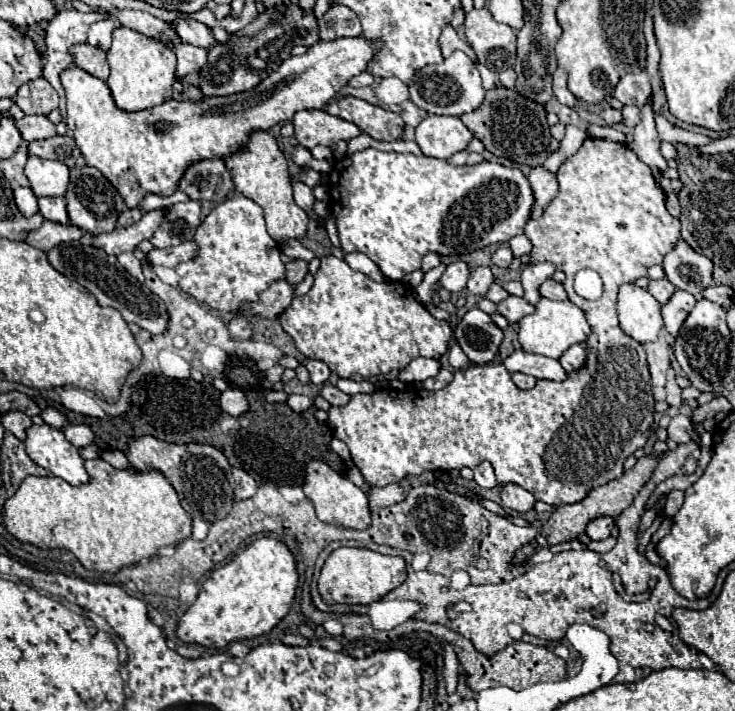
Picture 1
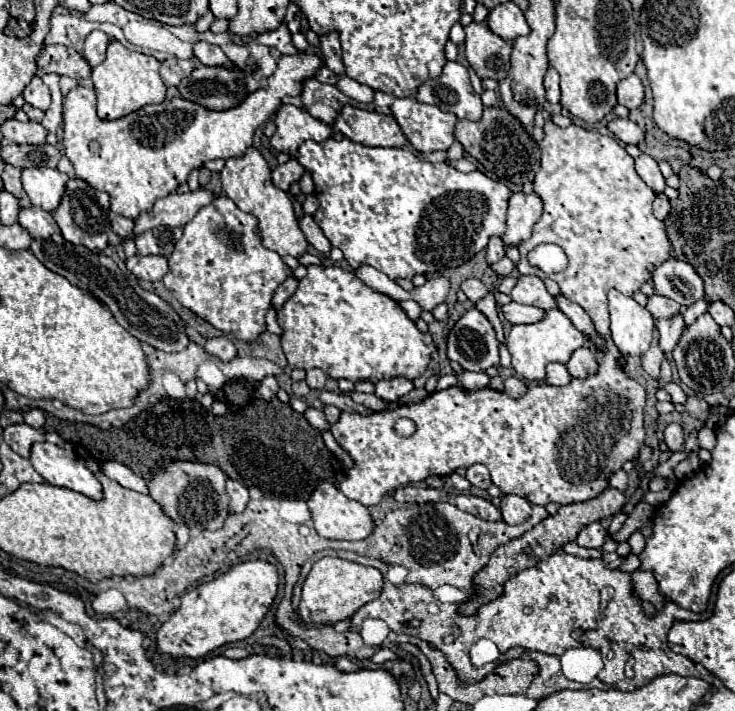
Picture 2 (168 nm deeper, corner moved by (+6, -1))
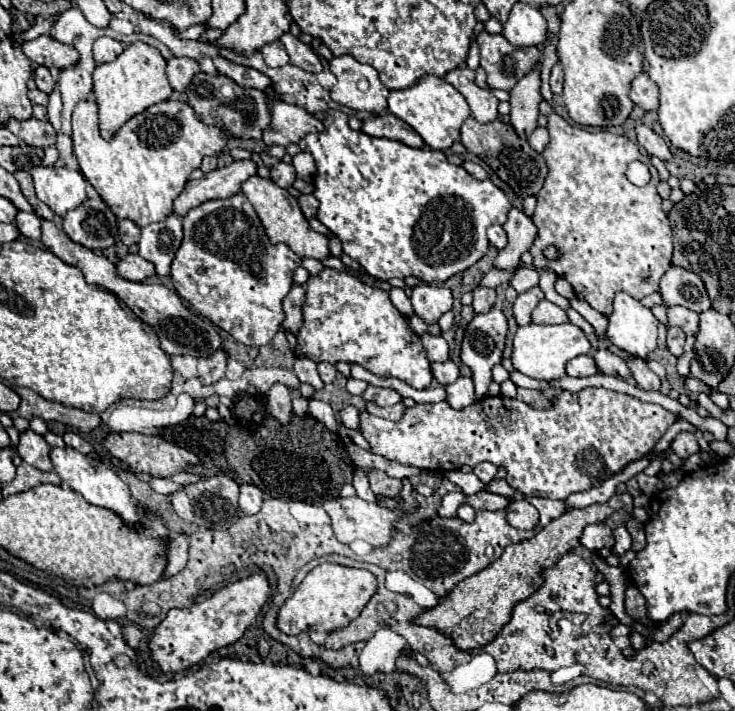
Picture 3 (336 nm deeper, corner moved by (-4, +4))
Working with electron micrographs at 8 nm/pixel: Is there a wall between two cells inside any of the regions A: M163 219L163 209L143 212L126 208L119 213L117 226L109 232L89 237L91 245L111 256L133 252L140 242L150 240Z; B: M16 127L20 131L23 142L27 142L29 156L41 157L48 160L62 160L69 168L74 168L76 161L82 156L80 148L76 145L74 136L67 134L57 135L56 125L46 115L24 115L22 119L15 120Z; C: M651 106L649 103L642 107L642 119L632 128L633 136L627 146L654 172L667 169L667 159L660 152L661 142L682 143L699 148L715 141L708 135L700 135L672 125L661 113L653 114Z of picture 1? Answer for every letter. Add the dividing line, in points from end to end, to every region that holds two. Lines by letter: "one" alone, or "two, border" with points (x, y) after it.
A: two, border (143, 212), (135, 222), (127, 226), (117, 226)
B: two, border (56, 135), (31, 140), (27, 143)
C: two, border (653, 114), (655, 127), (661, 141)

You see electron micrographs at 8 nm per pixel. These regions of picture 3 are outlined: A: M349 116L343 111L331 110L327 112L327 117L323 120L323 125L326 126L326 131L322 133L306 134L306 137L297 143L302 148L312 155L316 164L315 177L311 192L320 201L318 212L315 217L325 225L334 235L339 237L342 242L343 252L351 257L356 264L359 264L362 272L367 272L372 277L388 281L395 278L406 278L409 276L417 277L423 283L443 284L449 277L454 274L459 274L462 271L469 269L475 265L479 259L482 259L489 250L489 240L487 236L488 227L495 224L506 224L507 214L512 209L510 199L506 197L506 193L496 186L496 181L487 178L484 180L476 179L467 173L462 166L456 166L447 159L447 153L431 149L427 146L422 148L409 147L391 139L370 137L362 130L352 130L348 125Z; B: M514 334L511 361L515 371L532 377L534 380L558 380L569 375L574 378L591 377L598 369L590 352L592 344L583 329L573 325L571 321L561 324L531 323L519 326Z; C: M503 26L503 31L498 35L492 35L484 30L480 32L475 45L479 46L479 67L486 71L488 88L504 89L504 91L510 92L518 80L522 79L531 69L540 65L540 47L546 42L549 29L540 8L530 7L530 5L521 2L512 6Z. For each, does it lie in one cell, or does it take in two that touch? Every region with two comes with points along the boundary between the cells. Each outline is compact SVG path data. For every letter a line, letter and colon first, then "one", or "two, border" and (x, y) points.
A: one
B: two, border (589, 353), (574, 356), (565, 365), (564, 370), (567, 374)
C: two, border (501, 34), (514, 45), (537, 45), (539, 47)

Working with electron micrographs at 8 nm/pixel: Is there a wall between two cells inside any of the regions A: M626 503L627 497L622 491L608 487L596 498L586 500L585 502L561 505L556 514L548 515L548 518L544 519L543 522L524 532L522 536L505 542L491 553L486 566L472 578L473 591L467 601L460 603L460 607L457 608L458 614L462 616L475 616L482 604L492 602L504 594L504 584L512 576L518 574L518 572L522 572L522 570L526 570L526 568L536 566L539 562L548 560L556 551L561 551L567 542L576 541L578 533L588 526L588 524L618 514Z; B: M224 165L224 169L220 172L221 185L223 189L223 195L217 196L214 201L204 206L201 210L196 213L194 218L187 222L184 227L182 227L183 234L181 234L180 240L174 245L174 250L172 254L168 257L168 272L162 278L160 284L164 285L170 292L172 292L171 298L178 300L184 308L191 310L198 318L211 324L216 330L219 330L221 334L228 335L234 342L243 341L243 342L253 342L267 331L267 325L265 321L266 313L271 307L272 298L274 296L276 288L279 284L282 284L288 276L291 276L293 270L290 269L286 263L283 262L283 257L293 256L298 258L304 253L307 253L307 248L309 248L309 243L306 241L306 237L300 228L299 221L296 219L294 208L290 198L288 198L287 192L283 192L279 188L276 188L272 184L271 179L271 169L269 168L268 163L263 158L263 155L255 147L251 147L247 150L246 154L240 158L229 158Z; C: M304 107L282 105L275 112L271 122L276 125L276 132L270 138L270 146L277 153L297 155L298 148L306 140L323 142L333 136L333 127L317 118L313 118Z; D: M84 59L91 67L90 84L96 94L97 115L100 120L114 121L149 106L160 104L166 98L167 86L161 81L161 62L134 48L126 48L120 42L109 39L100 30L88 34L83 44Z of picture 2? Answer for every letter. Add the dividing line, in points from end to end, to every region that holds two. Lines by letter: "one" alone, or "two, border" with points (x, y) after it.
A: one
B: two, border (224, 195), (256, 220), (256, 230), (261, 242), (282, 257)
C: one
D: two, border (111, 39), (107, 44), (105, 57), (97, 65), (91, 67)

